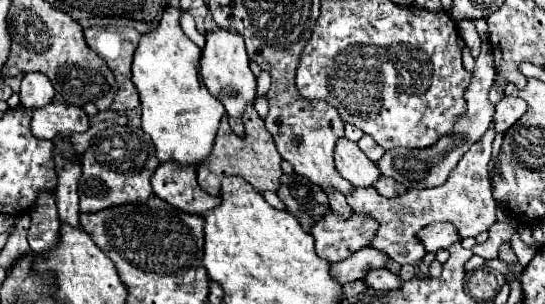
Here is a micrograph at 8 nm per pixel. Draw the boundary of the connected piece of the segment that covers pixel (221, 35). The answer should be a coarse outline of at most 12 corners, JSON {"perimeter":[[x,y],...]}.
{"perimeter":[[207,31],[201,79],[245,137],[243,111],[257,99],[241,35]]}

